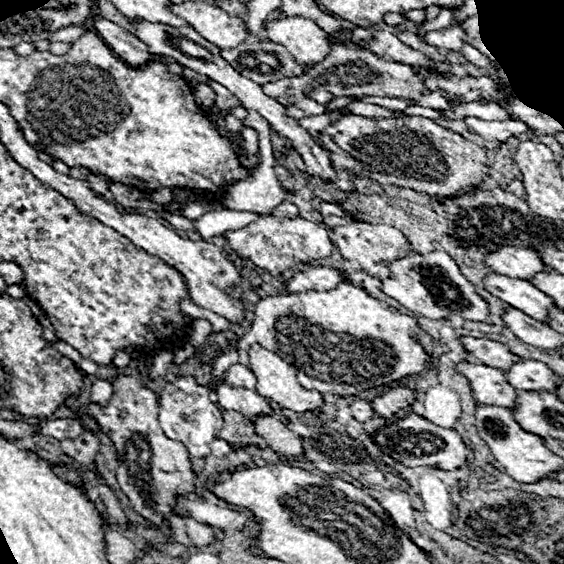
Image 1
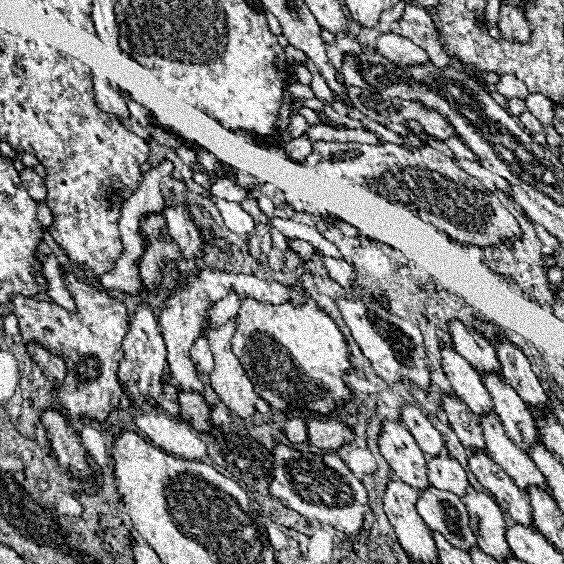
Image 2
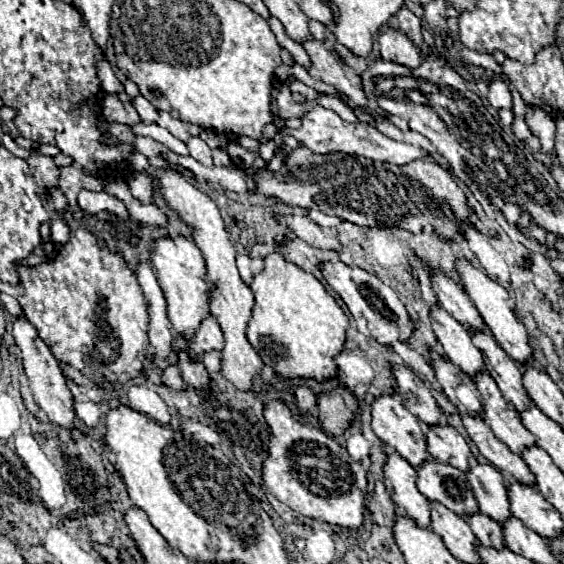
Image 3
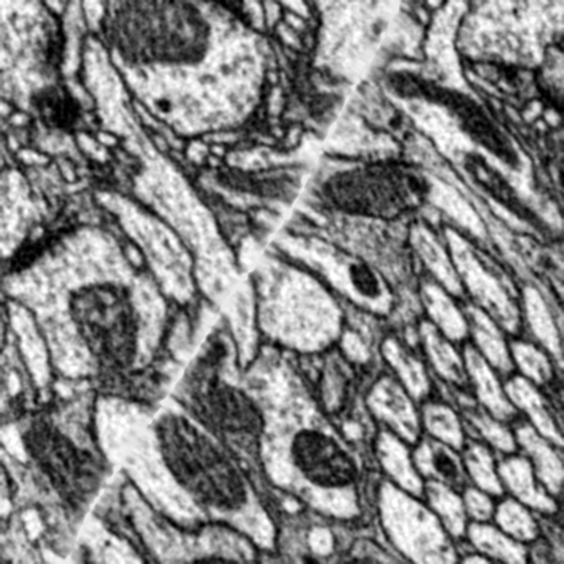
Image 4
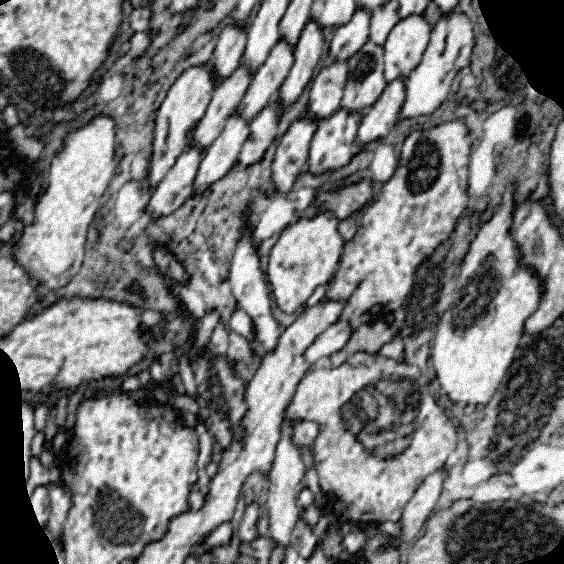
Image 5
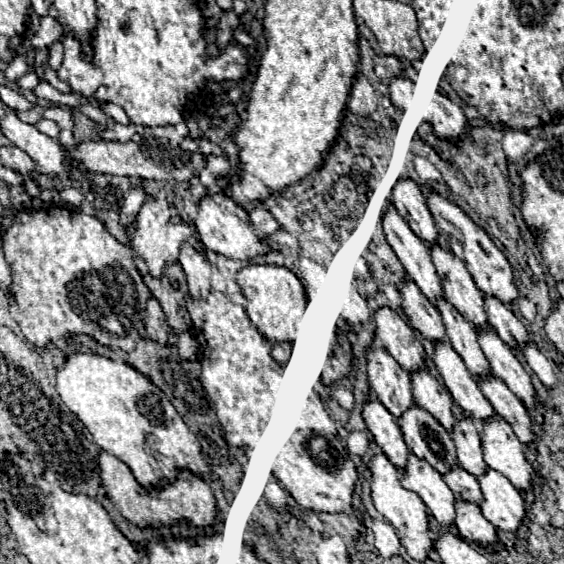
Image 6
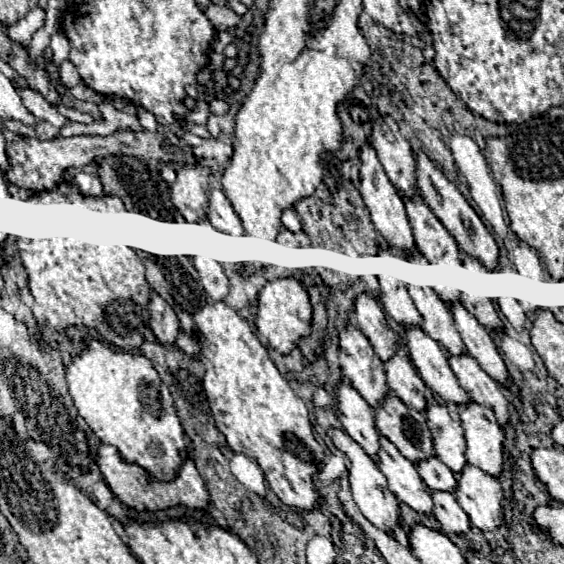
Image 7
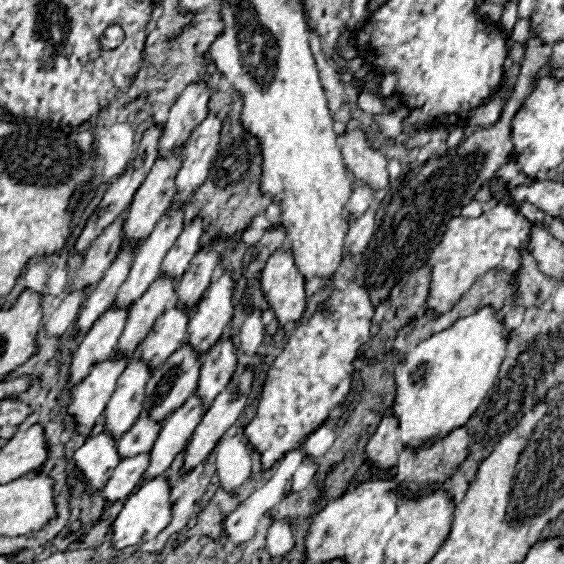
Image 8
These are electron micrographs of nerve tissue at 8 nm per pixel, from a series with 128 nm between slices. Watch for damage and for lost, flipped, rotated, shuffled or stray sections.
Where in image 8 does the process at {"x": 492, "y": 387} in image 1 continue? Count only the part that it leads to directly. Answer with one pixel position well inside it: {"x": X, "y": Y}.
{"x": 206, "y": 320}

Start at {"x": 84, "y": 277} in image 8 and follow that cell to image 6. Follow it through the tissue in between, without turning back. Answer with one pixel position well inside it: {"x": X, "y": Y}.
{"x": 504, "y": 321}

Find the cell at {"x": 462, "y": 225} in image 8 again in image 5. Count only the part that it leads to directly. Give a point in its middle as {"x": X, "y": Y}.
{"x": 362, "y": 489}

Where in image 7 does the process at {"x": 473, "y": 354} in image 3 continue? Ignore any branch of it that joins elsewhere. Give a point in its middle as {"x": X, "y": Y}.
{"x": 387, "y": 210}

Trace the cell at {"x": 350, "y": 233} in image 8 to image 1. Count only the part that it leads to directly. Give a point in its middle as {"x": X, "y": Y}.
{"x": 238, "y": 375}

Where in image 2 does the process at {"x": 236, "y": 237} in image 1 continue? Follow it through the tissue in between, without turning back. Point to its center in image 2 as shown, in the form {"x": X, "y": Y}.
{"x": 305, "y": 250}

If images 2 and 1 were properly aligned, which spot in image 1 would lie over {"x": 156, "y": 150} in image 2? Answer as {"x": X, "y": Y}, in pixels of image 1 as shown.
{"x": 113, "y": 204}

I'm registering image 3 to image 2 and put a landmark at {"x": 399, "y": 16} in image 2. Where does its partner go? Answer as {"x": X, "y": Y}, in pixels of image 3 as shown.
{"x": 396, "y": 21}

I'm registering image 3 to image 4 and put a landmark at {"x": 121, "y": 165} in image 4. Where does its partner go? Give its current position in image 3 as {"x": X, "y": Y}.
{"x": 125, "y": 159}

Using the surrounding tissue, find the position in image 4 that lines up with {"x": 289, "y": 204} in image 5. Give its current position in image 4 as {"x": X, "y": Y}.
{"x": 352, "y": 319}

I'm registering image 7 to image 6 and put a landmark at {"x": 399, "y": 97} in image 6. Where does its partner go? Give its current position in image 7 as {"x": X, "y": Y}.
{"x": 407, "y": 88}

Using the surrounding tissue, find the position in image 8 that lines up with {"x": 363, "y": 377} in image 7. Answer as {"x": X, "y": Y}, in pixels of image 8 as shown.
{"x": 199, "y": 353}

